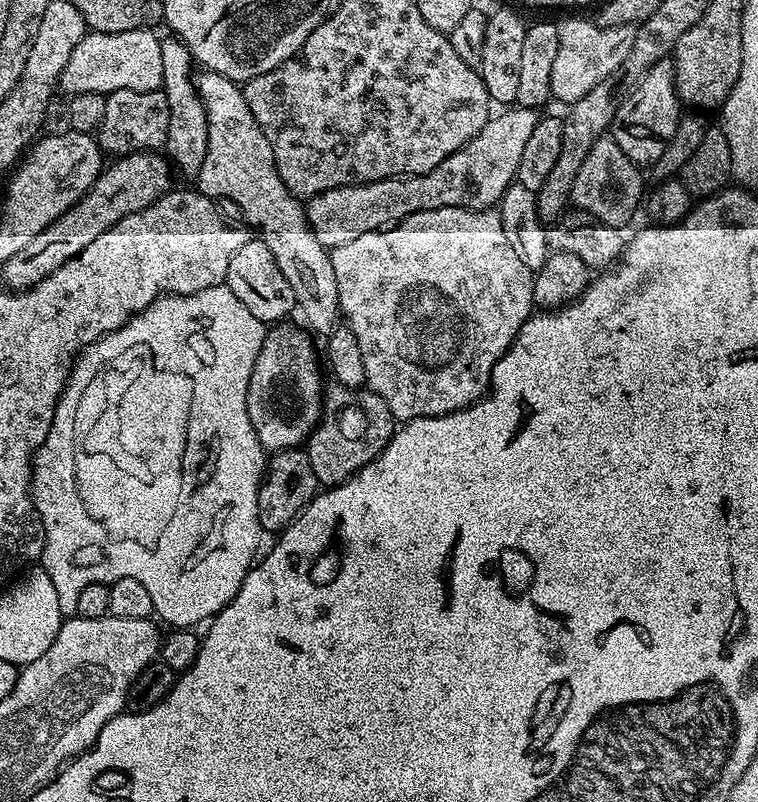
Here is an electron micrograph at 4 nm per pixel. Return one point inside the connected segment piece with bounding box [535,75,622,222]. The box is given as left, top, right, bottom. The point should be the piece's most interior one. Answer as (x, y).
(590, 117)

